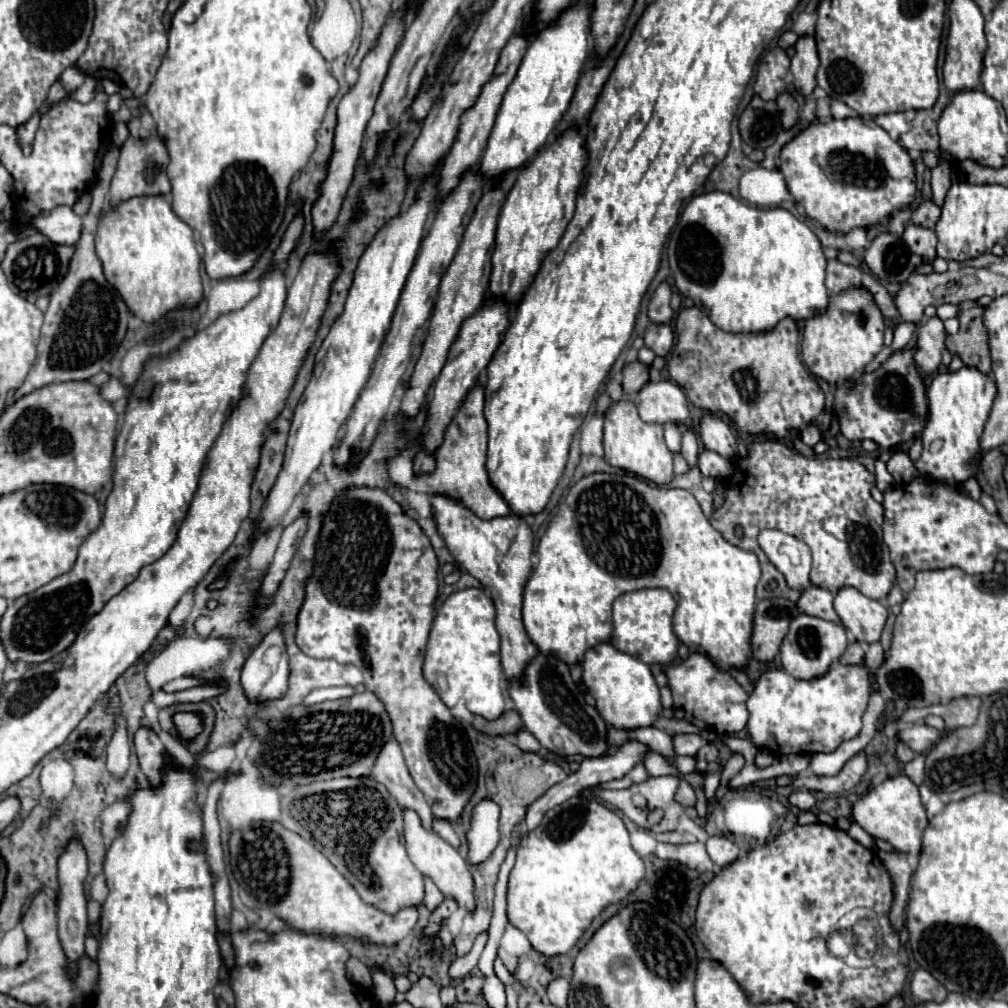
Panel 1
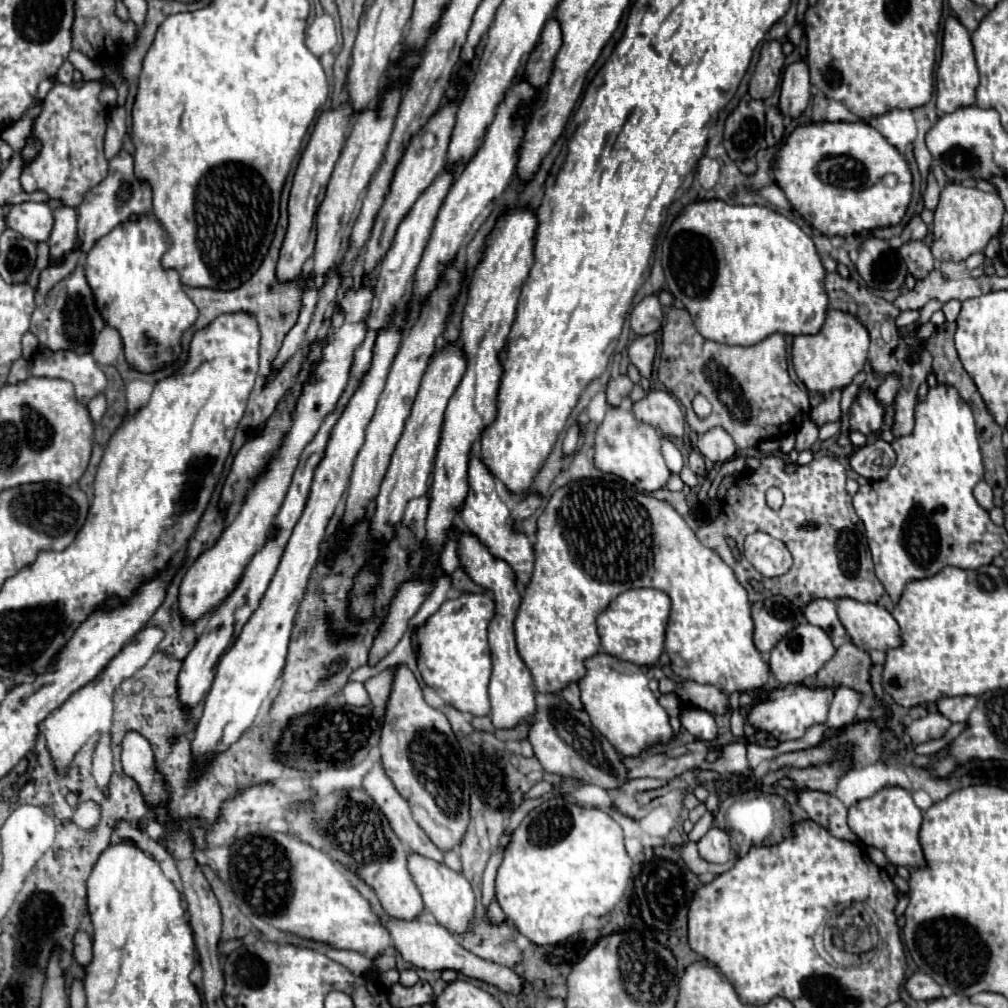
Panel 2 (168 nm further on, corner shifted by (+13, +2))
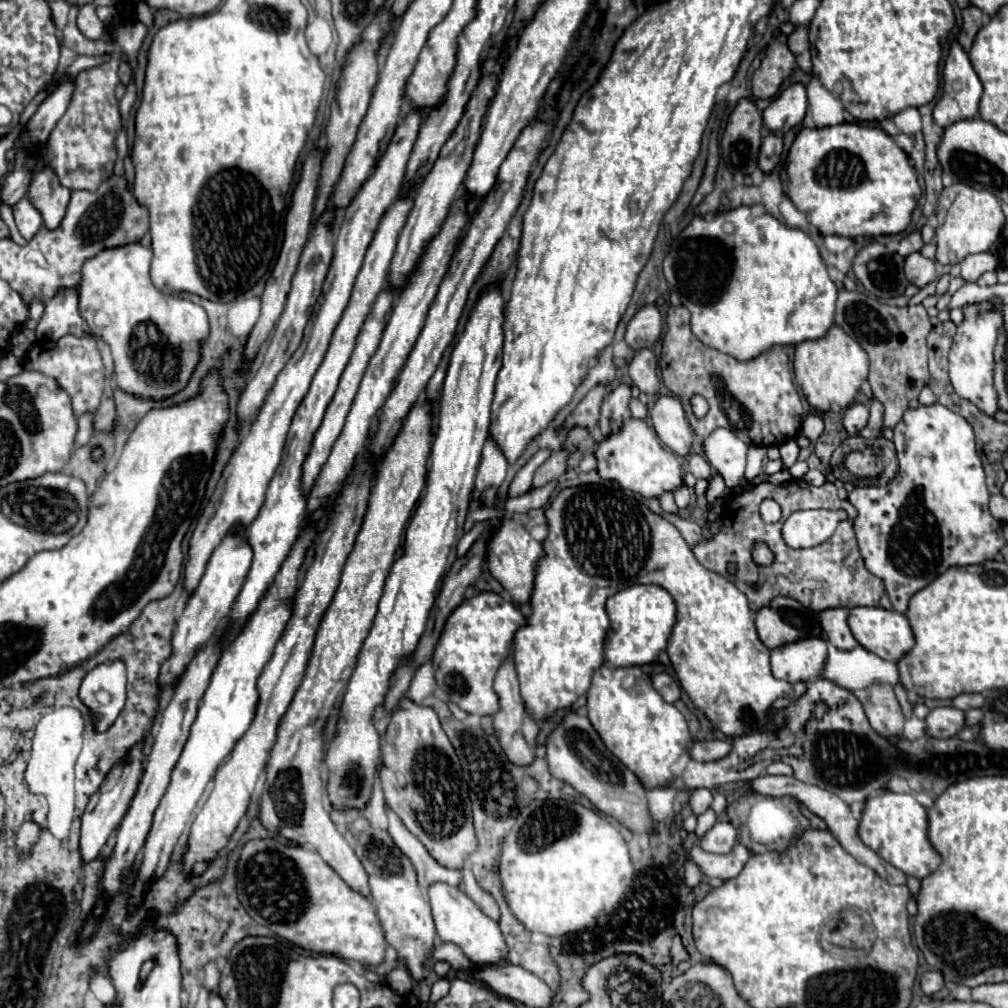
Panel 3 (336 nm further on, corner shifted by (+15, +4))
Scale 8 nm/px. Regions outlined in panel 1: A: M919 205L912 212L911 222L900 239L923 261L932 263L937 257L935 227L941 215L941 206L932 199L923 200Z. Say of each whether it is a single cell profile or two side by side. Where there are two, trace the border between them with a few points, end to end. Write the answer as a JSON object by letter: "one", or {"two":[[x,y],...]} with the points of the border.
{"A":{"two":[[911,222],[923,225],[934,229]]}}

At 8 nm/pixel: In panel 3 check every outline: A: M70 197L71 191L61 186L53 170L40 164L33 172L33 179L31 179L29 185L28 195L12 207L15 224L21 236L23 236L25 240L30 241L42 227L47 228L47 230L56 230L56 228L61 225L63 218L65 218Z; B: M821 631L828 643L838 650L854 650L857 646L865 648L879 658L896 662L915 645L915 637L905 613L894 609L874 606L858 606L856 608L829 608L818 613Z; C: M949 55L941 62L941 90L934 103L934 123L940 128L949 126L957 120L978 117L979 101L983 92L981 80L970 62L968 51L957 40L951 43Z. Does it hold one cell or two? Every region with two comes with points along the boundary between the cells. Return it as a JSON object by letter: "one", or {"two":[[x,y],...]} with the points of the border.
{"A":{"two":[[28,196],[32,205],[40,213],[44,226]]},"B":{"two":[[847,610],[846,622],[848,628],[860,645]]},"C":"one"}

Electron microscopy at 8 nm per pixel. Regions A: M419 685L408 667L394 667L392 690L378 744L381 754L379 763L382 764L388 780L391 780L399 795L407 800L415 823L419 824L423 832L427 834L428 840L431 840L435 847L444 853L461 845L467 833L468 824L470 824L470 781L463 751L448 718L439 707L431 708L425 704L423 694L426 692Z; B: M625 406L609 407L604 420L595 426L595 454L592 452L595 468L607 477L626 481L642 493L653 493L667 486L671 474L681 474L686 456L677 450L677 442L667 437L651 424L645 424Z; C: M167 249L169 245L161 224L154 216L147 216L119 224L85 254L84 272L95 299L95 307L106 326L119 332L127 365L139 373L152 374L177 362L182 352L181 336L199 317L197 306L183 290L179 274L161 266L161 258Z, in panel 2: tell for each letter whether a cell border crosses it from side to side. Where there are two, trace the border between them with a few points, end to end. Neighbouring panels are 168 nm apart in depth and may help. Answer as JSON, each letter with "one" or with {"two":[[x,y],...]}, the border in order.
{"A":"one","B":{"two":[[662,437],[661,453],[668,469],[672,473]]},"C":"one"}

